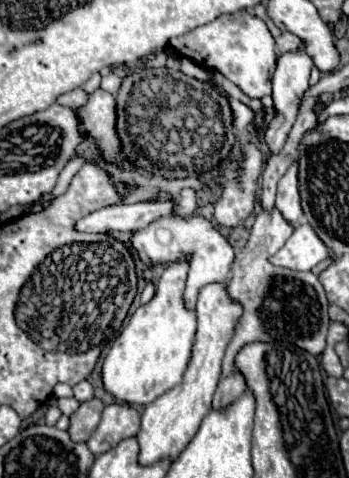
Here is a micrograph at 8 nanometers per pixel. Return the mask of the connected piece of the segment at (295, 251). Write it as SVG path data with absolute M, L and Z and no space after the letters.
M302 223L294 229L284 247L270 259L270 263L294 271L310 271L328 255L328 247L320 241L320 237L316 237L316 231L308 223Z

